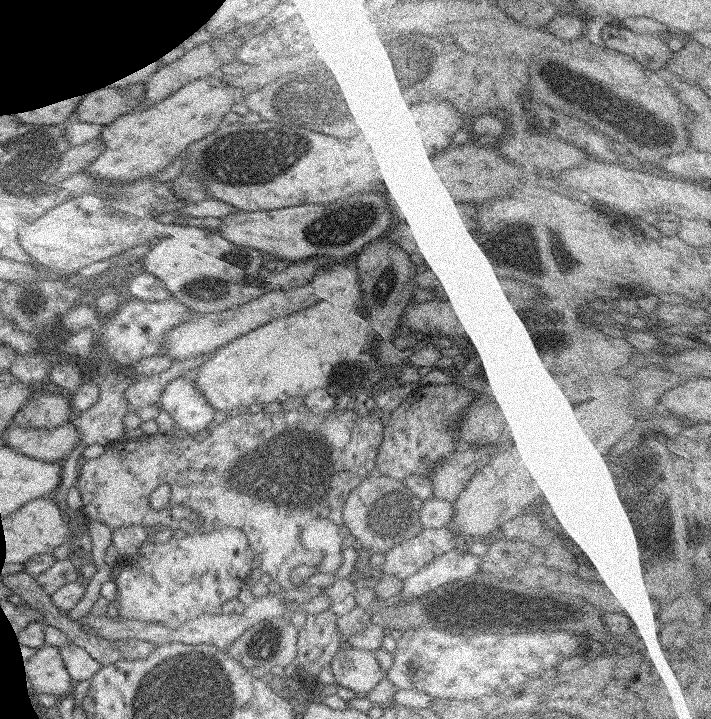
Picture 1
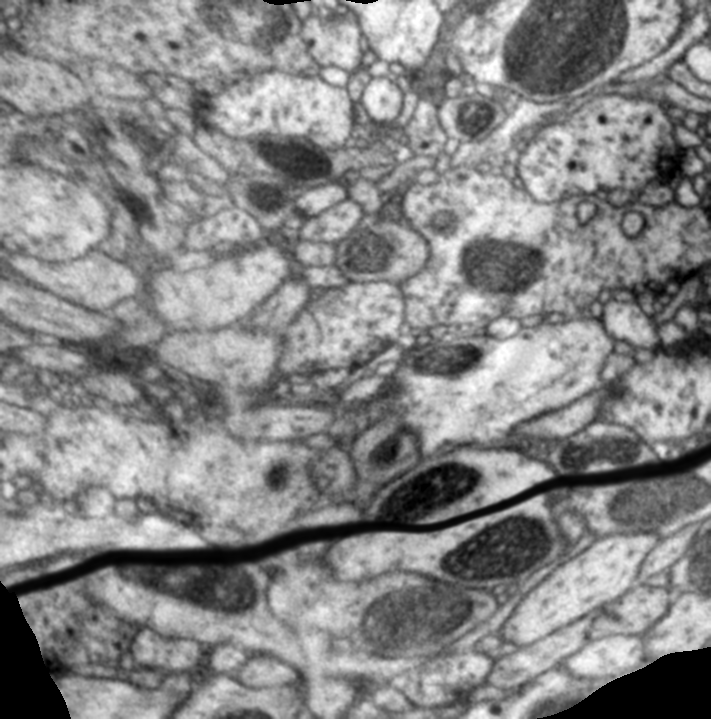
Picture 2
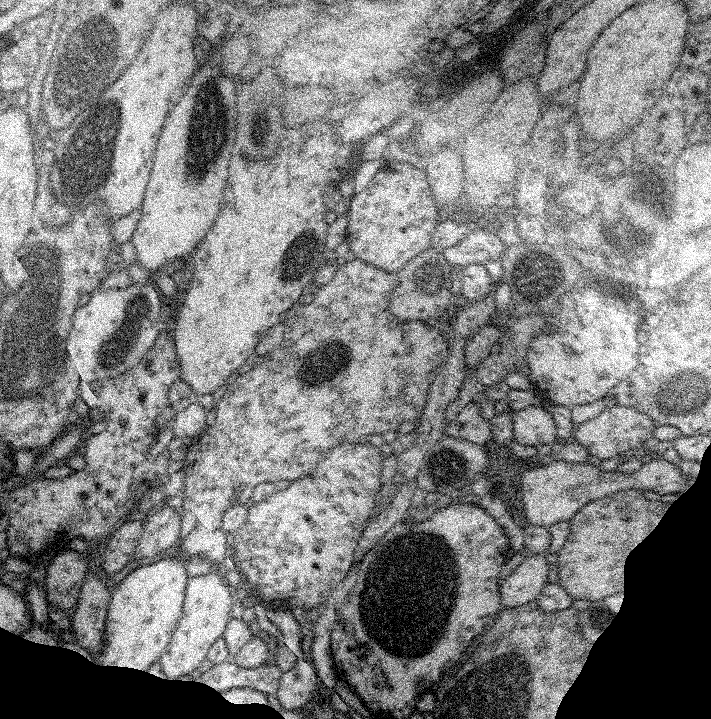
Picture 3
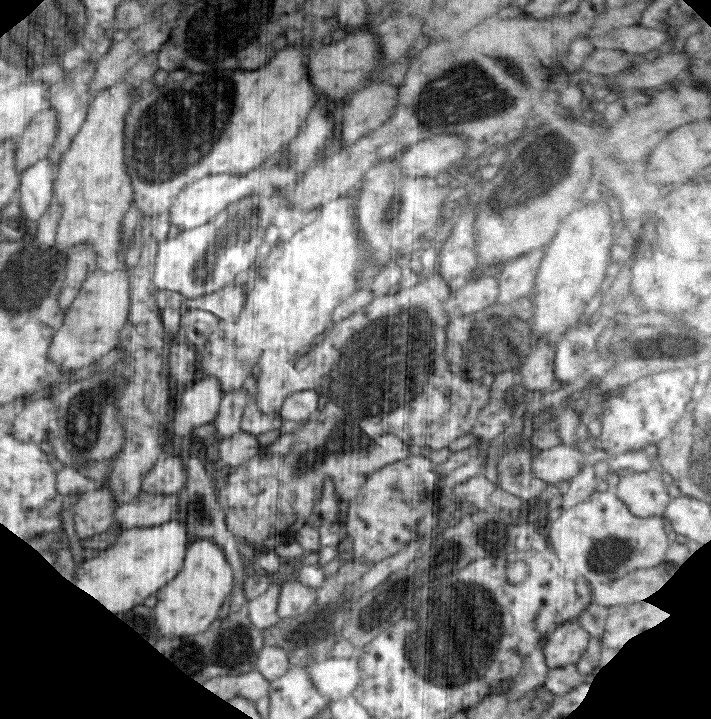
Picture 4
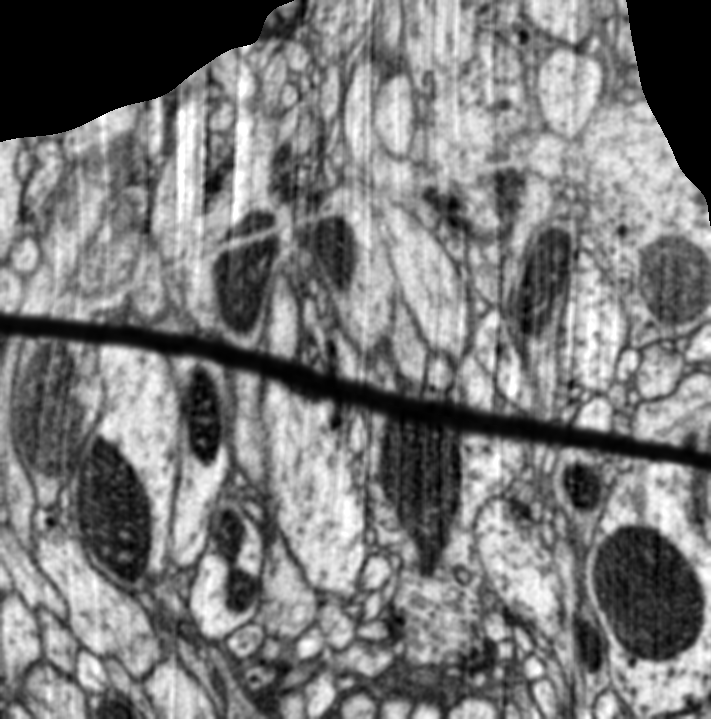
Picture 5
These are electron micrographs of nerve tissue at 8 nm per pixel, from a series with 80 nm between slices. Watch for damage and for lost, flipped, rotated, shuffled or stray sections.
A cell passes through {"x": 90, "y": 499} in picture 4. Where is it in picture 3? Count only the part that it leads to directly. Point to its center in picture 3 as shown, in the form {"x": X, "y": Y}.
{"x": 67, "y": 572}

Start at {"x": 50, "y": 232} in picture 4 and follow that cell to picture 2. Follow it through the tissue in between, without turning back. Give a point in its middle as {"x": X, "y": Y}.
{"x": 663, "y": 556}

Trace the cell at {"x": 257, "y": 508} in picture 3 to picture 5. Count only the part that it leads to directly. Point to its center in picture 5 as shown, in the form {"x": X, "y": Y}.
{"x": 523, "y": 572}

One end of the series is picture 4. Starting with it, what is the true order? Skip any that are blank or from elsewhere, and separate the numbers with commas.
4, 5, 1, 2, 3

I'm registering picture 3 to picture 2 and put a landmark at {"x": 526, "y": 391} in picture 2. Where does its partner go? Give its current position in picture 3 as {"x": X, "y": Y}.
{"x": 215, "y": 307}

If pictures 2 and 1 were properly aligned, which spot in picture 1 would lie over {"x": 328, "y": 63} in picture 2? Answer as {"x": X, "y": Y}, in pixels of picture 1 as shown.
{"x": 417, "y": 708}

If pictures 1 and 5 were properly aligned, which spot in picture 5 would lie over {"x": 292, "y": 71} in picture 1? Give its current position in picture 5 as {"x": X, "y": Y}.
{"x": 14, "y": 442}

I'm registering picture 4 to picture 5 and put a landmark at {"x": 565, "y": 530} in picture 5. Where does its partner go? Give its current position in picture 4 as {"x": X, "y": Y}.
{"x": 450, "y": 533}

